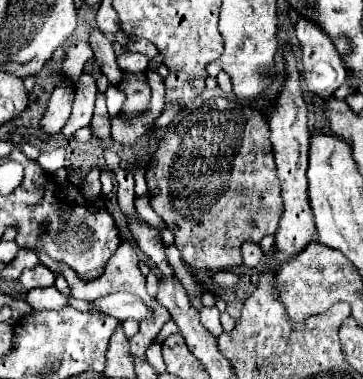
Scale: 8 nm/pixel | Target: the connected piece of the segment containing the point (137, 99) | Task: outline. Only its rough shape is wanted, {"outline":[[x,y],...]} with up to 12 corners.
{"outline":[[122,72],[116,88],[126,94],[124,120],[144,114],[150,86],[144,72]]}

